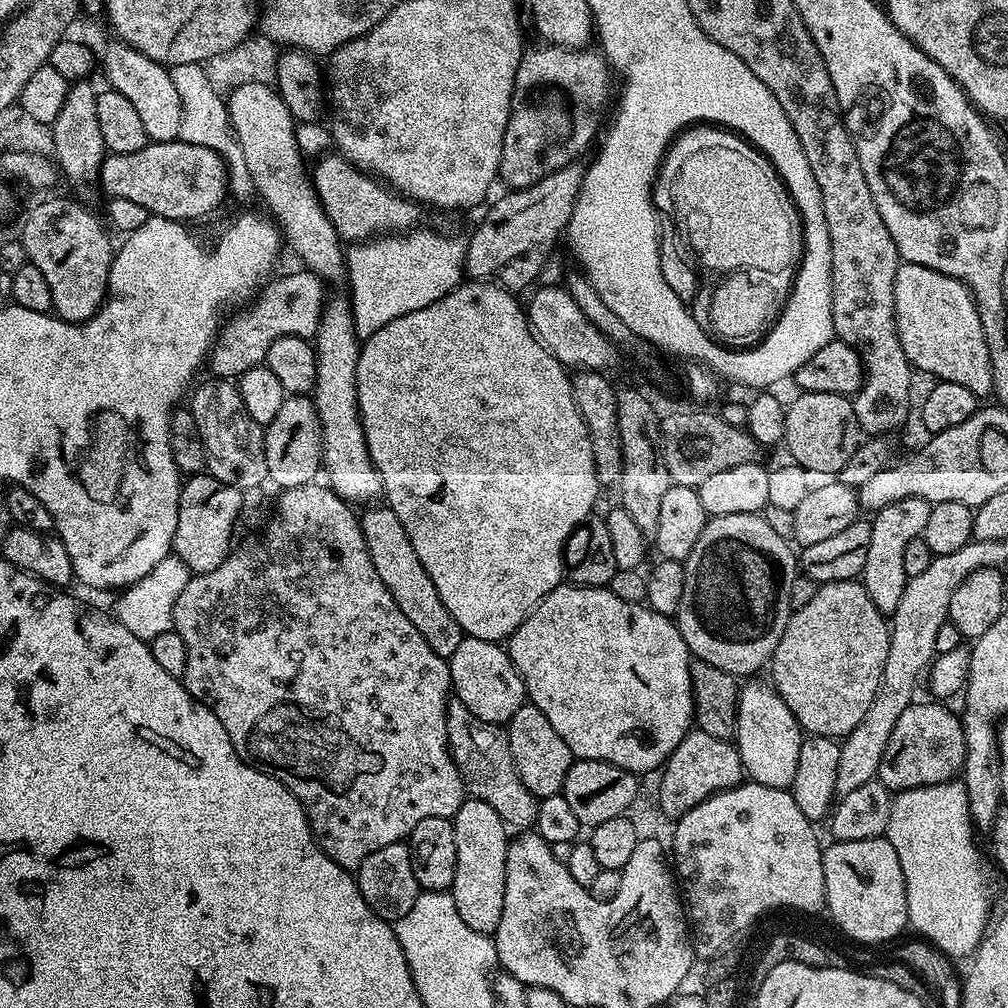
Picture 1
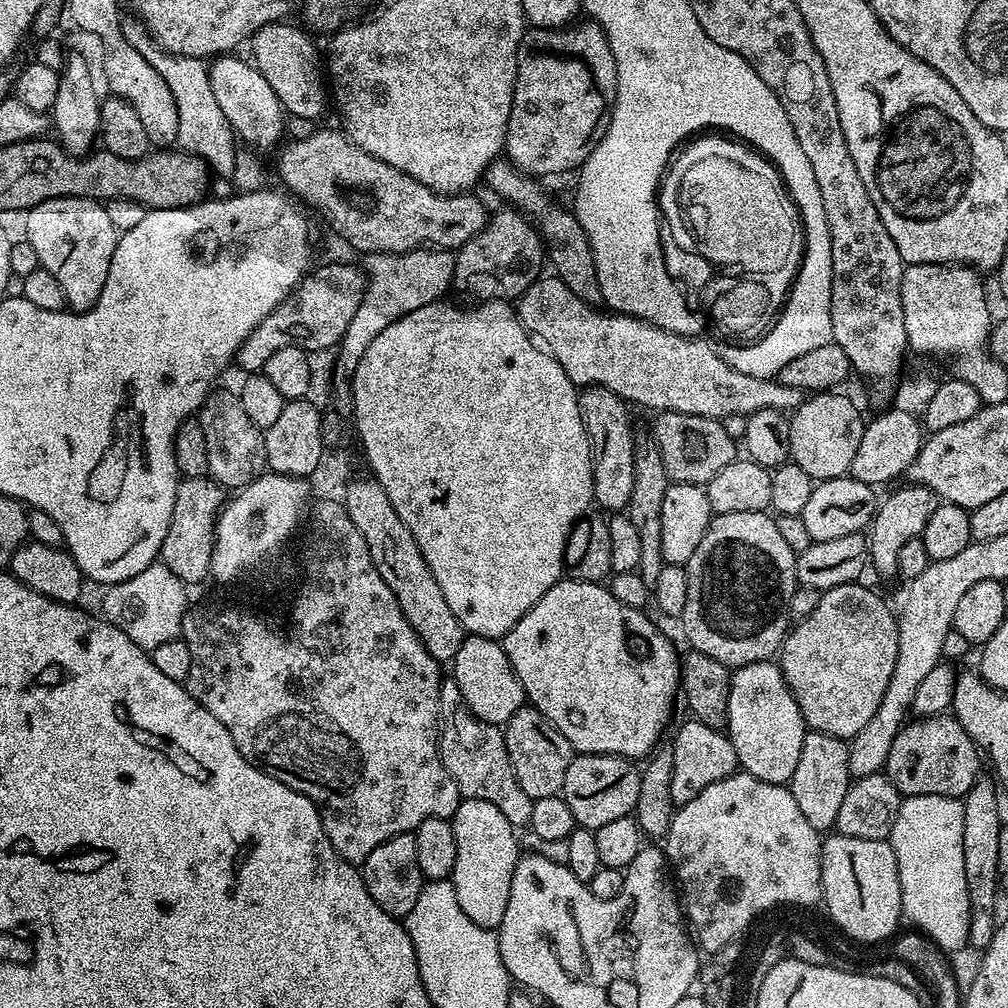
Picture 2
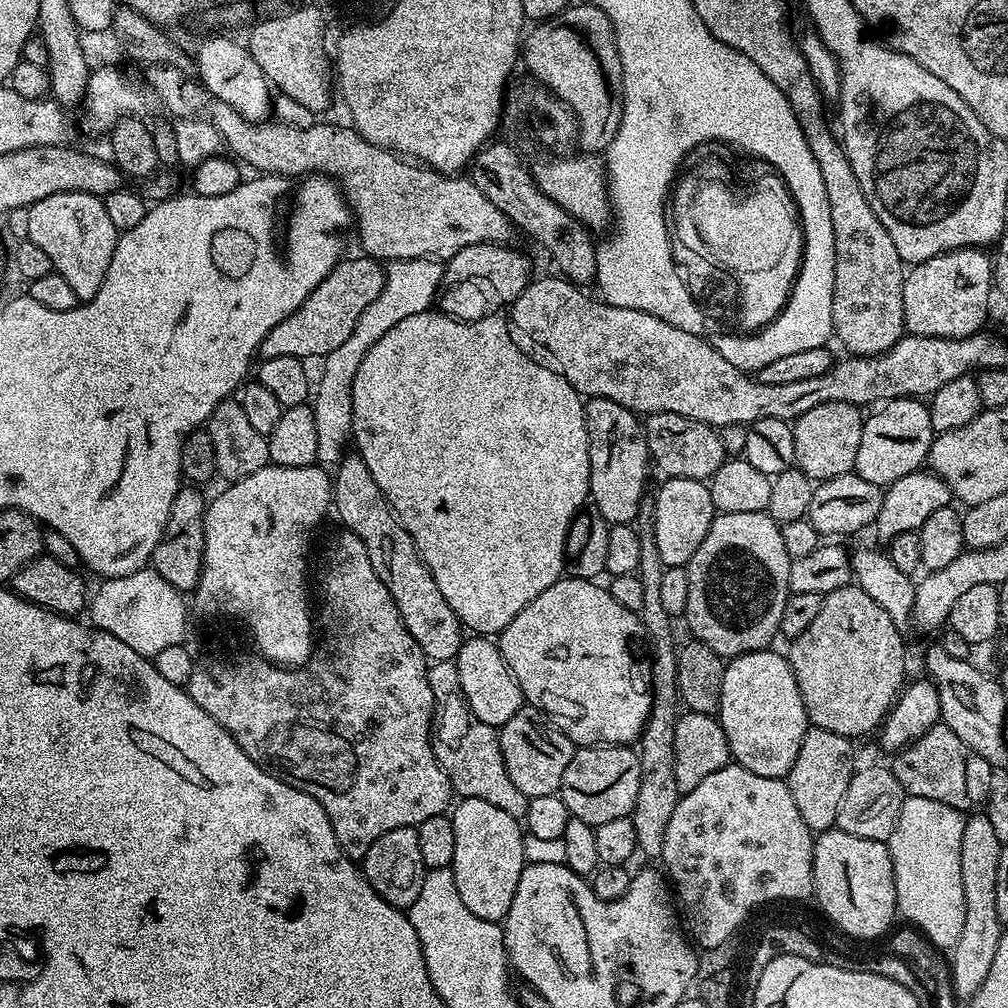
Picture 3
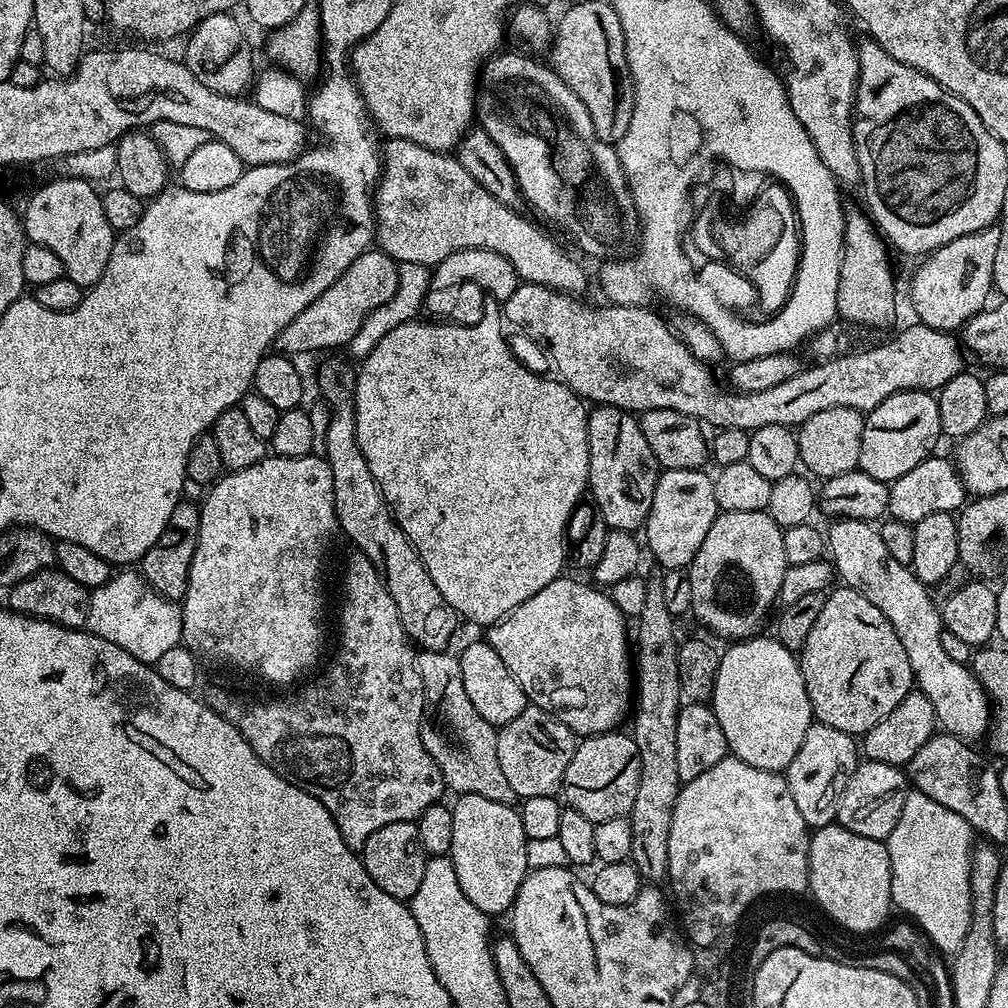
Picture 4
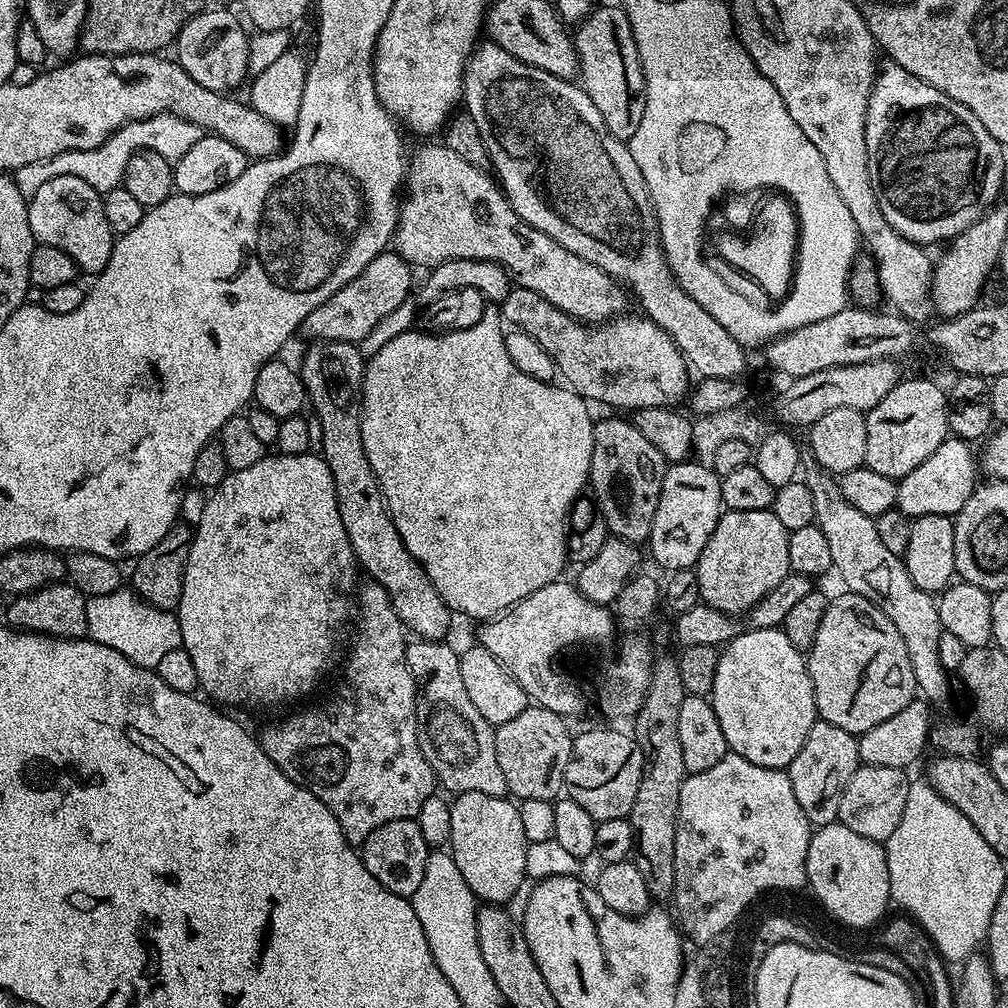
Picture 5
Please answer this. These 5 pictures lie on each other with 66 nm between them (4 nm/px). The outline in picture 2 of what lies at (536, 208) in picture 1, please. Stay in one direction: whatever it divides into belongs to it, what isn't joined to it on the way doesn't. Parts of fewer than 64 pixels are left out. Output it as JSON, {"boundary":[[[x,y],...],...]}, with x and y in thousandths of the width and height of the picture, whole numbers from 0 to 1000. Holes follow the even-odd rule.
{"boundary":[[[507,204],[488,210],[484,221],[470,236],[466,236],[451,251],[452,263],[448,277],[451,285],[465,286],[468,290],[481,290],[484,296],[501,300],[511,299],[531,278],[536,277],[542,262],[540,239],[522,215]]]}

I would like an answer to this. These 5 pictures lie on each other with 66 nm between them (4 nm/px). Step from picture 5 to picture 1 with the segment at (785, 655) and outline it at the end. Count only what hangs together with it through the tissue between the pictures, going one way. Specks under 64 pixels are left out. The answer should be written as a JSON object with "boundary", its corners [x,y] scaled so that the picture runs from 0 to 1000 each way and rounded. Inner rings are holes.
{"boundary":[[[742,677],[735,682],[732,712],[730,713],[730,729],[728,731],[730,743],[738,757],[741,773],[745,777],[755,778],[756,780],[785,783],[788,776],[788,764],[792,764],[792,744],[796,733],[794,717],[788,712],[788,708],[784,708],[780,696],[776,696],[773,688],[761,678],[758,678],[759,680],[746,678],[750,677]]]}

